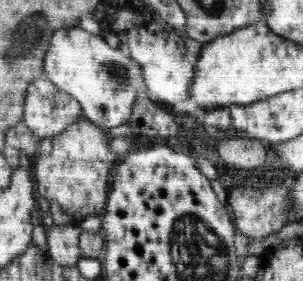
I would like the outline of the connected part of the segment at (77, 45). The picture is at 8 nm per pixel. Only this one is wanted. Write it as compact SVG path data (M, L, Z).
M80 27L61 28L51 34L51 46L43 60L44 76L58 88L70 94L81 105L84 116L97 126L115 128L129 122L137 90L149 95L139 63L120 47L112 48L105 38Z

